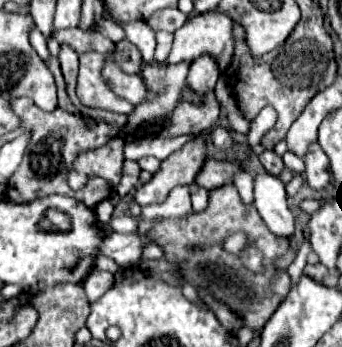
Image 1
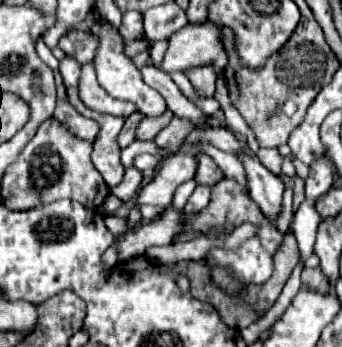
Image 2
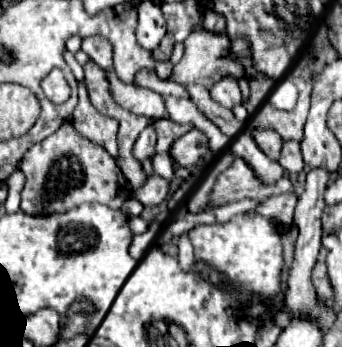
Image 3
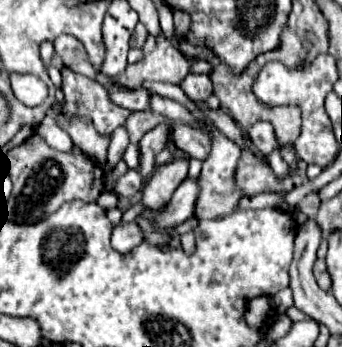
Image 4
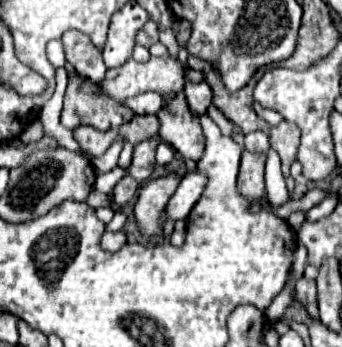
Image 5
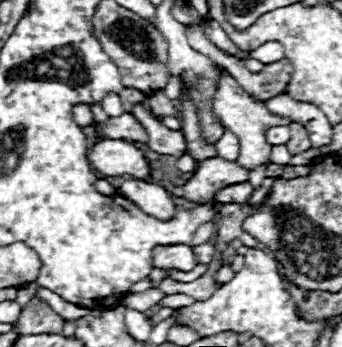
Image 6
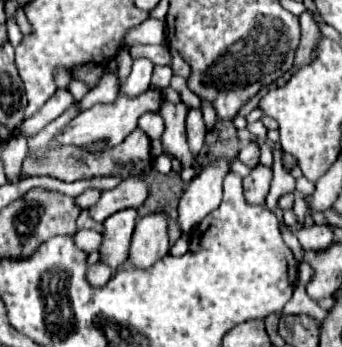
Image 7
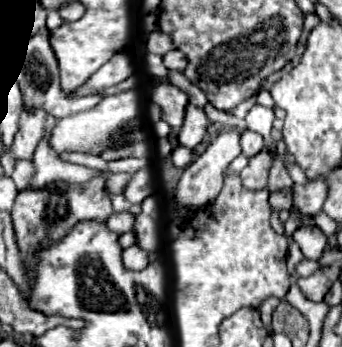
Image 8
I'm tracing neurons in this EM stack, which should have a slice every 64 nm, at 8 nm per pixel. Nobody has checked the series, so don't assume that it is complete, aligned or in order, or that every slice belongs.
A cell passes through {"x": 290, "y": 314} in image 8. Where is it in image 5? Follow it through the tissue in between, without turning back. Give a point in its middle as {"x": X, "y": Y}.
{"x": 307, "y": 294}

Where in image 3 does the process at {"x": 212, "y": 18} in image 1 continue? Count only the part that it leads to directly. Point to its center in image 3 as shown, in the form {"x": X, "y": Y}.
{"x": 205, "y": 61}

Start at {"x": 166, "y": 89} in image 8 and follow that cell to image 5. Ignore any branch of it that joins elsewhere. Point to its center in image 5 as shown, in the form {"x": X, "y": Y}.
{"x": 177, "y": 125}

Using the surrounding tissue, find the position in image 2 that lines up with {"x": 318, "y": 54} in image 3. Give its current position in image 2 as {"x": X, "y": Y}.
{"x": 319, "y": 68}

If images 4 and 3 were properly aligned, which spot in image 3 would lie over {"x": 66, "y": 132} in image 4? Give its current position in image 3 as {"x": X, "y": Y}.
{"x": 87, "y": 134}

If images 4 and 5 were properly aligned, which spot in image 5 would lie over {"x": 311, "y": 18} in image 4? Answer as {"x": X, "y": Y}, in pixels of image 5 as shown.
{"x": 319, "y": 32}

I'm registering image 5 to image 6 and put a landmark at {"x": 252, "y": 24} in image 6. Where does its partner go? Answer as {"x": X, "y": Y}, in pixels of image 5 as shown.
{"x": 28, "y": 71}

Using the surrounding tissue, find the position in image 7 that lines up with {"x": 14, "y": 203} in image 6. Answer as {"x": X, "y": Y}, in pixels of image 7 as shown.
{"x": 186, "y": 341}

